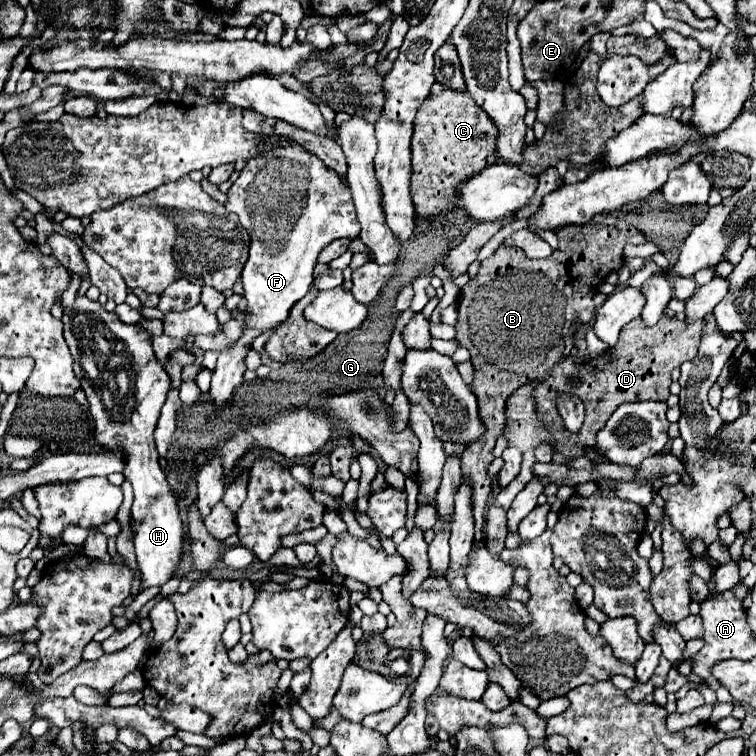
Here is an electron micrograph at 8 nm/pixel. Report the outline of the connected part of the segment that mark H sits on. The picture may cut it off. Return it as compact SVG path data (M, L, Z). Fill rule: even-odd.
M75 295L73 305L63 307L61 321L65 327L65 341L75 361L73 371L81 381L81 389L89 401L89 411L95 419L95 439L103 447L121 447L127 453L127 469L123 475L135 491L131 515L135 519L135 553L143 575L143 589L151 585L165 585L179 569L185 543L181 513L177 509L177 501L171 499L153 439L171 379L155 357L151 333L139 325L121 323L121 319L115 313L105 311L99 301L91 301L87 295ZM123 355L131 357L127 363L129 385L125 393L121 393L115 377L115 373L125 367L121 361ZM105 391L109 391L109 397L103 397Z

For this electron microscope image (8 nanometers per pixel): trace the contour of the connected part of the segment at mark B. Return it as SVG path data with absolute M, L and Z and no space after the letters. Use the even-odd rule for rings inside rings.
M595 215L585 225L565 225L555 231L559 237L559 247L547 259L529 259L523 249L501 245L497 253L485 261L481 261L479 273L475 279L469 279L467 285L459 291L457 299L457 323L455 323L455 341L459 347L469 349L471 363L475 369L473 383L469 385L479 403L479 419L485 427L483 437L465 445L463 451L463 473L471 473L471 485L475 485L475 541L483 539L483 513L491 495L491 479L487 477L487 465L493 461L491 449L499 435L505 429L505 403L509 395L529 381L537 381L547 377L551 369L561 361L565 349L565 335L575 319L581 325L587 325L595 317L593 293L605 281L609 271L617 271L623 263L623 247L627 243L645 243L645 237L639 231L629 231L629 221L611 217L611 215Z

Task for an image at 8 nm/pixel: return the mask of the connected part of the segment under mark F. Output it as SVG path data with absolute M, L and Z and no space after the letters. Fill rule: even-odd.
M295 141L287 147L277 147L275 153L265 151L259 157L249 159L227 195L229 195L227 209L237 213L241 225L249 231L251 249L249 249L249 261L241 273L243 289L245 289L243 297L247 299L247 309L245 309L247 317L243 319L245 327L243 327L241 339L237 343L233 343L231 347L227 347L223 353L219 353L217 367L211 377L211 389L209 389L209 395L213 397L215 407L225 405L229 401L235 385L243 383L243 373L247 371L243 357L247 357L253 341L261 333L265 333L269 329L277 329L281 323L285 323L291 307L307 295L307 291L313 283L313 267L317 263L319 251L325 245L329 245L333 239L357 237L361 231L359 221L355 217L351 193L347 193L347 187L341 183L339 175L333 169L329 169L319 157L305 151Z

